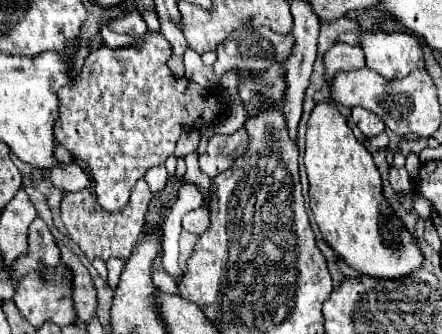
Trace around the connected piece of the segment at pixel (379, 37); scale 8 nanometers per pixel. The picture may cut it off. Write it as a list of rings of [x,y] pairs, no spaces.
[[[361,31],[361,49],[367,67],[389,79],[403,79],[415,69],[425,69],[421,43],[411,33]]]

